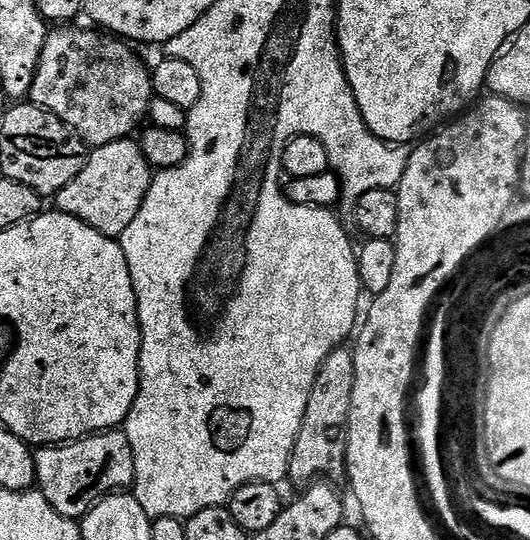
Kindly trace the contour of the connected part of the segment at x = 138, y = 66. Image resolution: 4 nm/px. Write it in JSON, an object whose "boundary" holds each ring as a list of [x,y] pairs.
{"boundary":[[[66,23],[61,27],[51,28],[47,32],[46,38],[44,39],[44,47],[40,51],[40,63],[36,67],[36,79],[32,79],[32,91],[28,98],[29,104],[40,107],[52,115],[56,115],[56,119],[60,119],[69,129],[76,131],[76,135],[80,135],[80,139],[84,139],[87,145],[91,147],[107,145],[113,141],[125,141],[133,134],[130,132],[134,128],[137,130],[143,124],[141,121],[144,121],[144,118],[147,116],[150,99],[154,96],[154,82],[152,80],[151,70],[148,68],[148,65],[146,69],[145,63],[130,50],[133,48],[125,40],[119,39],[105,31],[99,31],[94,27],[89,27],[90,29],[73,29],[74,27],[73,24]]]}

